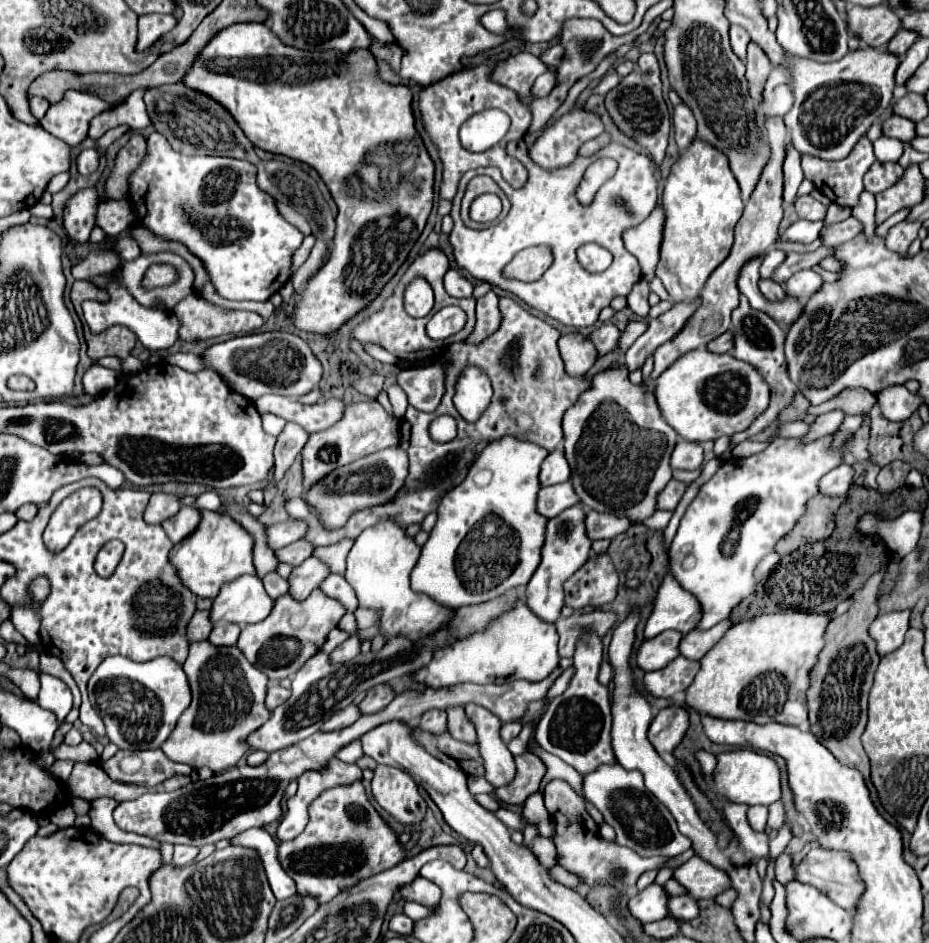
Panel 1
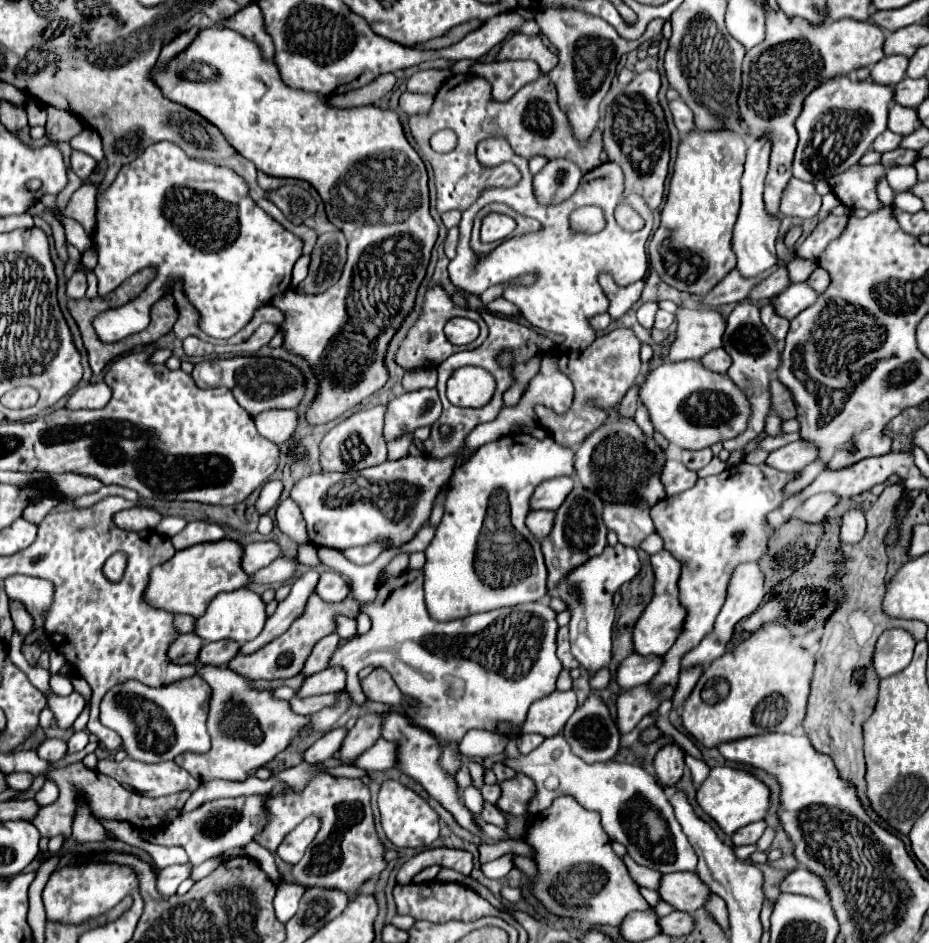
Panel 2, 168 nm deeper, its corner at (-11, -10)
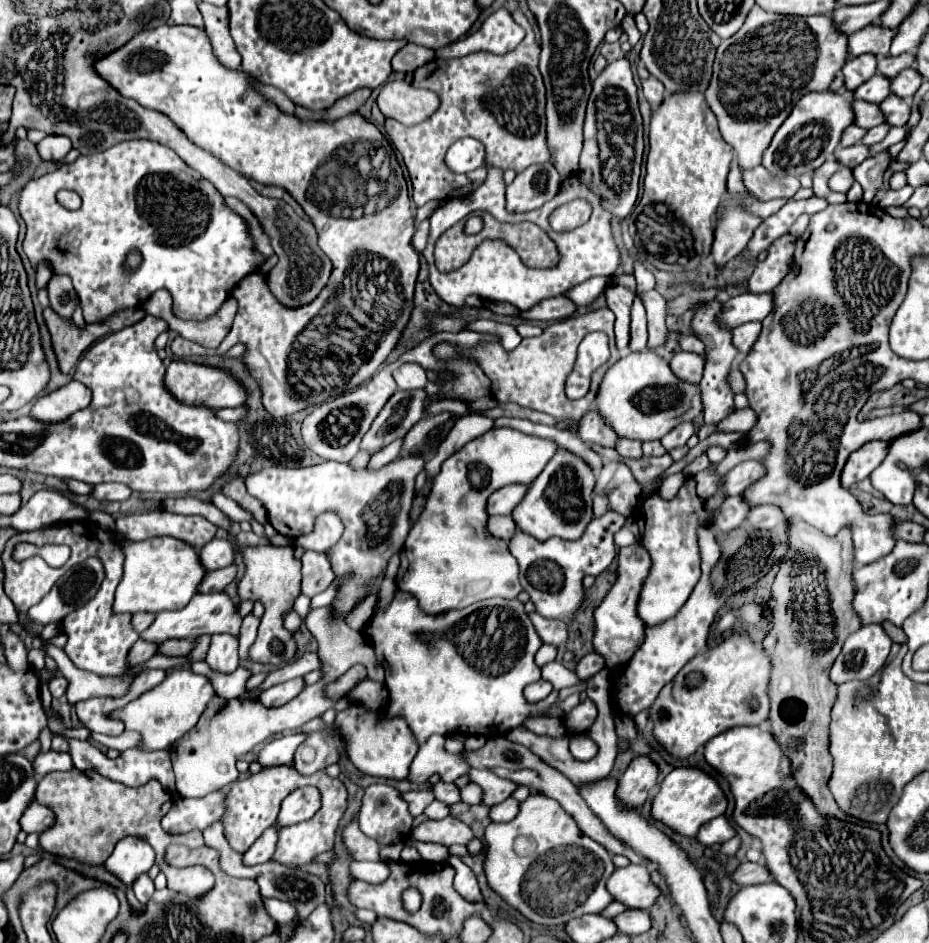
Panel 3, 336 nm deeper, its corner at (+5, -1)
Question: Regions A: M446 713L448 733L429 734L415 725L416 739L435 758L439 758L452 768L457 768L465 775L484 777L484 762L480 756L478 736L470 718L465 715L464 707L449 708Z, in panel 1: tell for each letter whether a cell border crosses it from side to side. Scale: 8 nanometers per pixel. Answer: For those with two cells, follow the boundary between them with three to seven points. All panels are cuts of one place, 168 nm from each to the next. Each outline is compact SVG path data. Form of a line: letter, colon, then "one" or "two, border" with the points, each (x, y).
A: two, border (447, 733), (456, 739), (477, 745)

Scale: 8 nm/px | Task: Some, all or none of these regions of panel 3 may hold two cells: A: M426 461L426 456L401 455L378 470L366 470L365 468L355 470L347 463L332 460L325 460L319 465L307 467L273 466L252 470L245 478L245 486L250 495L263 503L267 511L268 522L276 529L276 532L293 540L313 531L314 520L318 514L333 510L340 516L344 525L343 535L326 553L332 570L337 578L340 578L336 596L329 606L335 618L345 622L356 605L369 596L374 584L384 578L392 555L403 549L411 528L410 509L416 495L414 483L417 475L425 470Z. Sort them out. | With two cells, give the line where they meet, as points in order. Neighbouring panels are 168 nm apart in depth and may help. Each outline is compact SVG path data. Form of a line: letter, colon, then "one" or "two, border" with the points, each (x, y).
A: one

